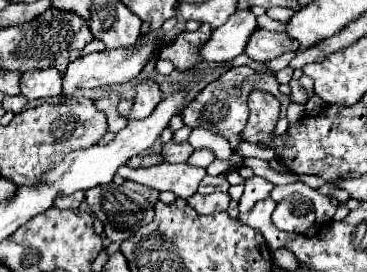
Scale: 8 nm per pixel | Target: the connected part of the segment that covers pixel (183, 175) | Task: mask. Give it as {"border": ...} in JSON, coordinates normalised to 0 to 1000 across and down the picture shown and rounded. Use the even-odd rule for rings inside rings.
{"border":[[[436,596],[431,610],[360,625],[349,610],[327,610],[322,640],[343,662],[365,662],[403,691],[463,699],[490,728],[512,728],[534,706],[545,662],[561,647],[561,625],[512,603],[458,603]]]}

